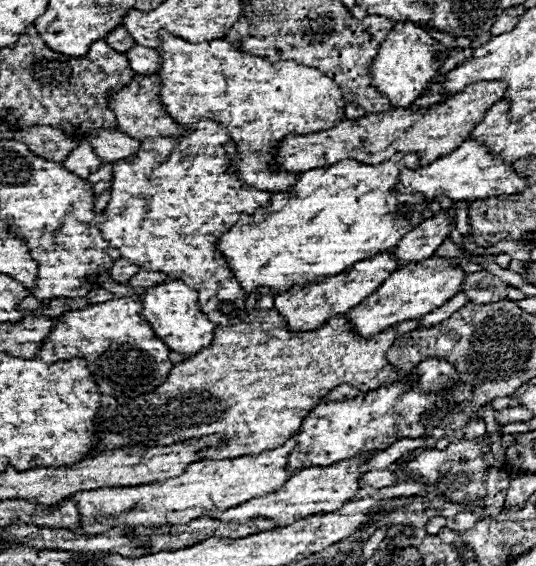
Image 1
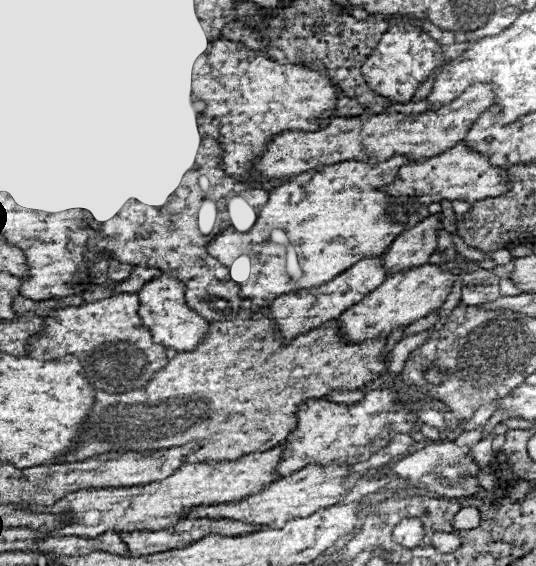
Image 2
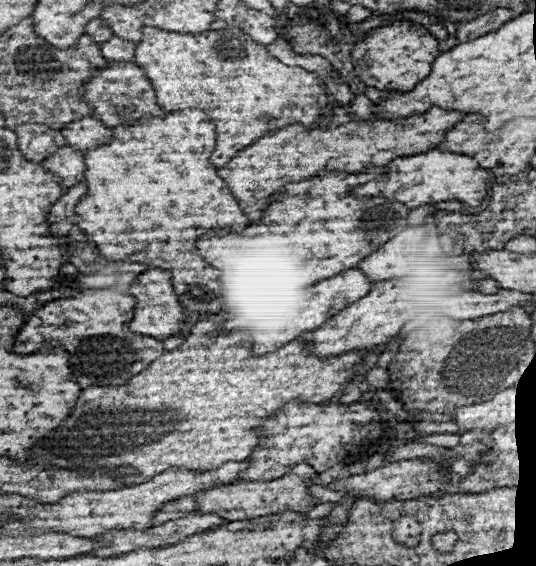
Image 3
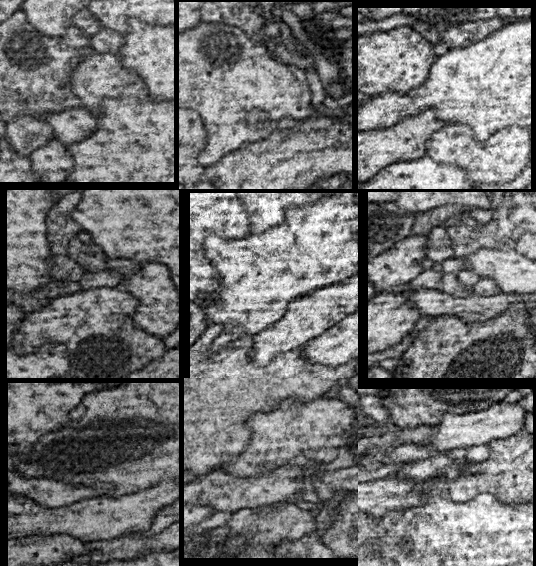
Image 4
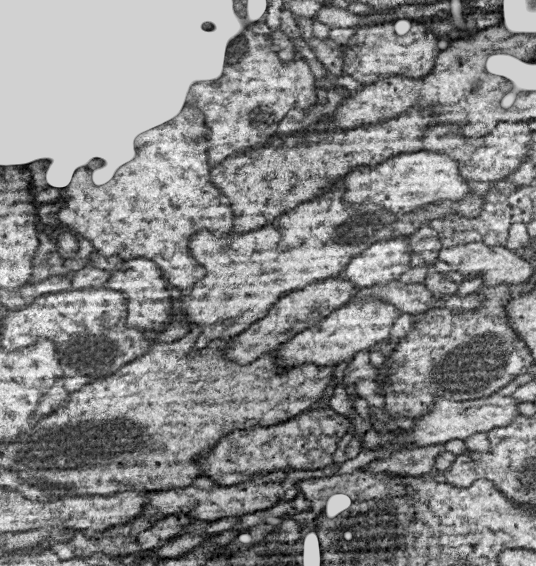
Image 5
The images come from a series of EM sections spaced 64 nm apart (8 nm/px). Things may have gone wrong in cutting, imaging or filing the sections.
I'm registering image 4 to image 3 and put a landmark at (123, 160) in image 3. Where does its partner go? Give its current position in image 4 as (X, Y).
(118, 153)

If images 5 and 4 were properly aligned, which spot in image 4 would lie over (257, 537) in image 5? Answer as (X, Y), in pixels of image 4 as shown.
(262, 528)

